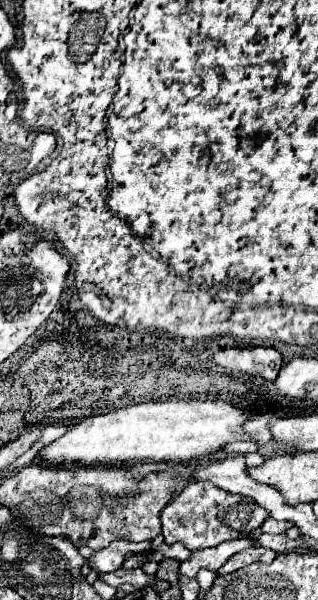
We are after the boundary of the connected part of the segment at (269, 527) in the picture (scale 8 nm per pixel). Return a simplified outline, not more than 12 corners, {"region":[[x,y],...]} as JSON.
{"region":[[274,518],[262,524],[268,534],[282,534],[294,526],[294,522],[278,522]]}

